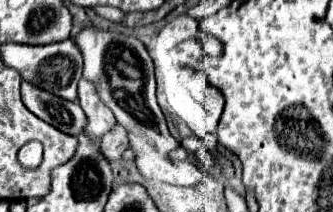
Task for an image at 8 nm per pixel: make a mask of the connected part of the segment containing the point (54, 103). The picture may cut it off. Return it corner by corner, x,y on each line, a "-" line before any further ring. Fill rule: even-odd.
27,81
21,83
21,97
25,107
33,115
57,127
59,131
67,135
75,135
75,137
83,131
83,111
75,101
65,101

